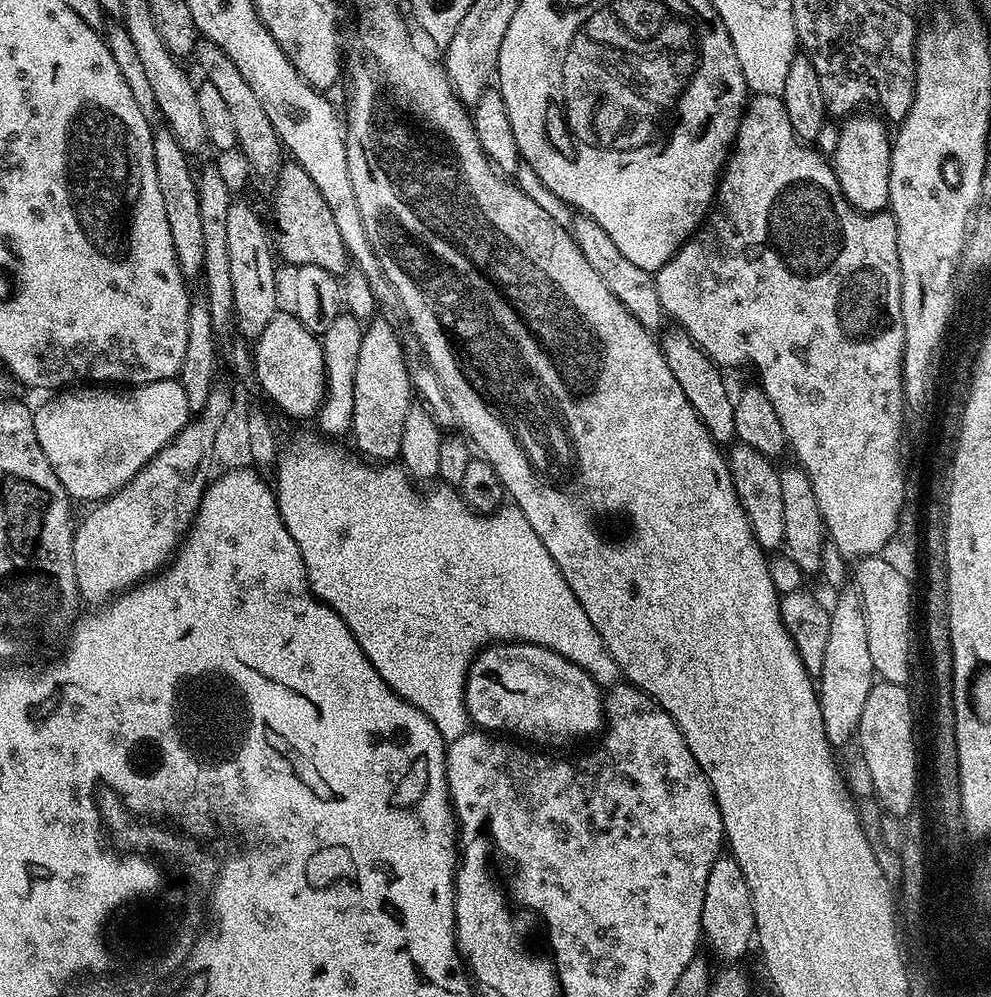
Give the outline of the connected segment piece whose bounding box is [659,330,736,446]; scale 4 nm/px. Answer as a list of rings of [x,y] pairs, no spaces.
[[[675,331],[666,333],[664,340],[662,336],[662,341],[659,343],[660,349],[664,351],[666,366],[670,366],[670,374],[678,378],[678,386],[682,386],[682,394],[686,394],[698,418],[702,418],[702,424],[706,426],[710,438],[714,438],[714,442],[718,445],[731,445],[736,440],[734,400],[731,395],[728,397],[728,384],[723,376],[725,373],[690,339],[687,332]]]

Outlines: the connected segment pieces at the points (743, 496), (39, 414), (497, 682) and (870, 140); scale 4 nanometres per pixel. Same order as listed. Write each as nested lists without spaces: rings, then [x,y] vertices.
[[[739,442],[727,449],[726,459],[738,498],[746,510],[746,518],[752,527],[752,537],[761,548],[780,548],[785,535],[785,511],[782,508],[782,487],[779,482],[781,469],[775,468],[773,461],[758,450]]]
[[[179,379],[159,380],[127,390],[113,390],[108,386],[76,386],[53,396],[56,396],[53,400],[46,401],[40,409],[37,407],[33,411],[34,430],[38,434],[42,454],[46,454],[50,466],[54,466],[54,473],[58,474],[58,482],[62,482],[69,497],[76,502],[99,502],[114,495],[136,477],[138,470],[142,470],[154,454],[161,452],[177,436],[190,419],[190,401]]]
[[[497,642],[481,648],[476,653],[468,668],[468,677],[464,687],[464,701],[469,721],[477,729],[487,730],[492,734],[511,734],[525,741],[537,740],[540,743],[537,745],[540,746],[568,744],[571,740],[582,739],[583,736],[595,737],[606,724],[604,698],[602,688],[596,685],[597,677],[587,668],[580,668],[574,662],[568,661],[562,654],[548,650],[543,643],[516,643]]]
[[[853,114],[839,125],[837,149],[830,155],[830,160],[836,169],[842,194],[850,206],[860,212],[871,214],[888,208],[892,140],[887,127],[889,125],[876,114]]]

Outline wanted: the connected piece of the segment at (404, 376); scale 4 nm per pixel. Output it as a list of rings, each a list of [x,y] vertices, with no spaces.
[[[383,314],[367,321],[358,353],[358,371],[354,374],[354,414],[350,436],[356,439],[355,451],[372,462],[392,462],[399,457],[402,446],[402,426],[406,426],[406,414],[414,403],[412,376],[408,372],[408,359],[404,356],[402,336]]]

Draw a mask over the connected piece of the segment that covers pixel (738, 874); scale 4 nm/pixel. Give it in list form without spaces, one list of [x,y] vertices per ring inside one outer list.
[[[721,854],[710,866],[710,878],[706,878],[706,894],[702,898],[700,930],[703,943],[724,962],[740,962],[754,944],[756,935],[756,906],[752,902],[750,886],[742,866],[731,854]]]

